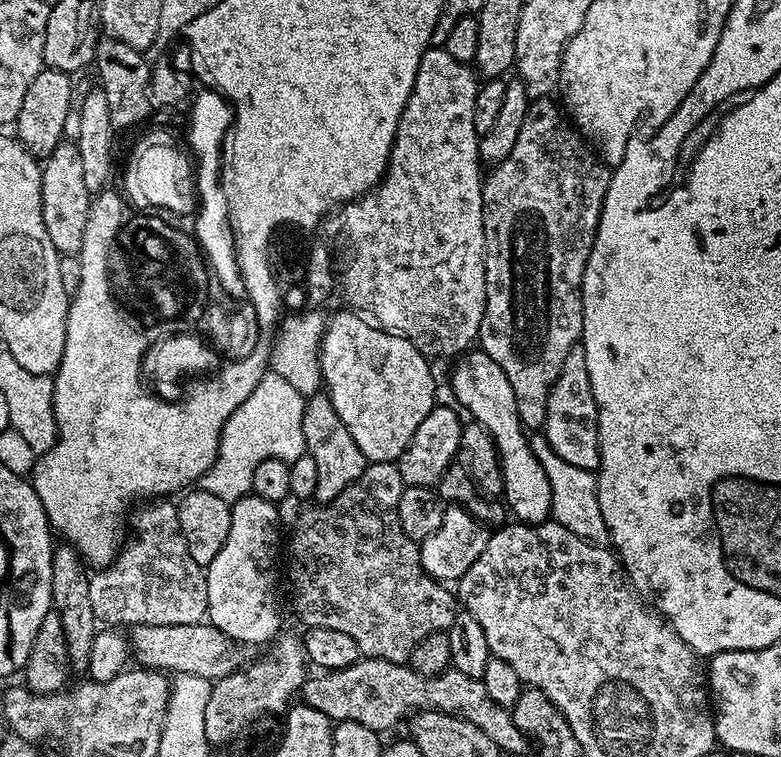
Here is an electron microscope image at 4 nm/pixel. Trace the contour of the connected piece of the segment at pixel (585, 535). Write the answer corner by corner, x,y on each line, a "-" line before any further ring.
542,434
531,437
532,452
542,462
542,470
546,470
546,478
550,478
552,491
552,515
555,523
566,526
578,538
589,540
601,546
609,543
608,527
602,518
602,510
598,506
598,490
596,489
596,472
582,470
582,466
573,466
566,458
558,458
558,454
550,446
550,442

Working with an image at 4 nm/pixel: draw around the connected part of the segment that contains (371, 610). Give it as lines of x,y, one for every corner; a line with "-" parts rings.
369,463
364,473
358,477
338,498
334,498
329,504
320,504
316,508
308,508
296,520
296,529
292,532
292,541
287,541
286,556
288,552
288,580
292,583
292,604
300,615
300,620
308,628
325,628
326,630
338,630
352,638
352,634
358,634
358,610
366,608
366,622
424,622
424,633
426,635
435,632
448,632
455,622
458,613
458,600
447,583
428,576
427,570
423,568
420,561
420,544
412,540
402,530
402,522
398,518
398,502
402,498
406,485
399,467
395,463
378,464

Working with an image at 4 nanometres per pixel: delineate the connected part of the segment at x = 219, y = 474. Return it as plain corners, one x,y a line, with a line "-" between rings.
271,370
254,386
254,394
230,414
226,426
222,430
222,438
218,446
218,454
214,458
214,466
202,474
199,487
210,494
222,498
228,504
235,504
243,496
252,492
254,470
258,462
266,462
266,458
278,458
293,464
306,454
302,438
302,414
306,398
293,386
290,386
281,374

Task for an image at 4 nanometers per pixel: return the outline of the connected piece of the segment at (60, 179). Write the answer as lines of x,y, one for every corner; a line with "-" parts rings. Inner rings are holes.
62,142
42,164
42,222
46,222
46,234
50,234
50,242
54,242
57,252
66,256
79,253
86,234
89,207
90,193
82,174
82,159
77,145

